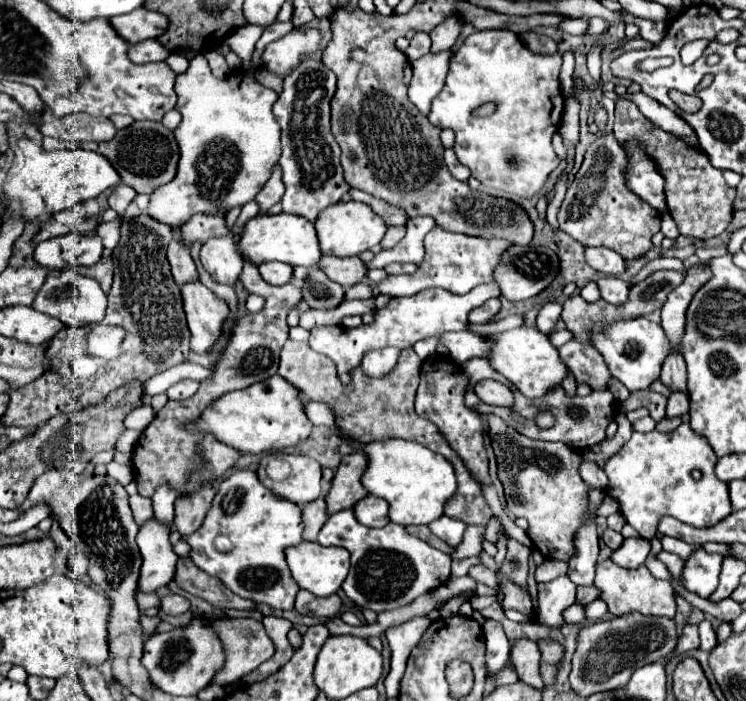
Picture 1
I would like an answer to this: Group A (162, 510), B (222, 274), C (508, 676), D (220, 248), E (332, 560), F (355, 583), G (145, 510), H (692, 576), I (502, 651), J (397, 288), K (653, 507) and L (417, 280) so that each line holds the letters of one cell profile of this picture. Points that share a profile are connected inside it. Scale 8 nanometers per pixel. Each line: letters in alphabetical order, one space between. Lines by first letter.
A
B D
C
E
F
G
H
I
J L
K

